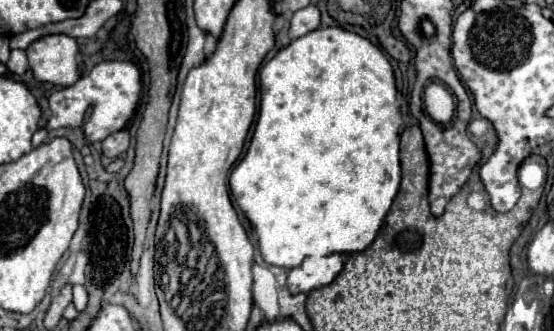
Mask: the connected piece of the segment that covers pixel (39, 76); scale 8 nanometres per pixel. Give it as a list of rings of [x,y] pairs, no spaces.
[[[48,35],[26,49],[36,81],[70,87],[78,81],[78,43],[68,35]]]

